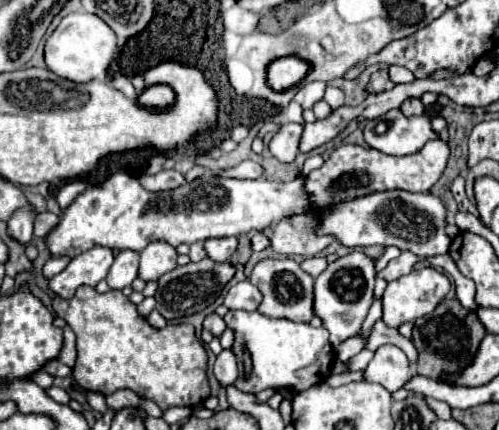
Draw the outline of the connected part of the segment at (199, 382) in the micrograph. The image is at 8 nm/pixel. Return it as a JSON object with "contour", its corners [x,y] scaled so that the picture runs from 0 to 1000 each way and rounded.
{"contour":[[[190,667],[154,672],[138,700],[110,686],[106,723],[150,770],[154,844],[146,853],[146,881],[170,909],[218,919],[234,905],[263,905],[311,933],[323,956],[355,942],[395,947],[423,919],[415,816],[391,784],[387,756],[367,751],[307,765],[299,747],[275,728],[275,709],[242,677],[218,672],[214,681],[198,681]]]}

